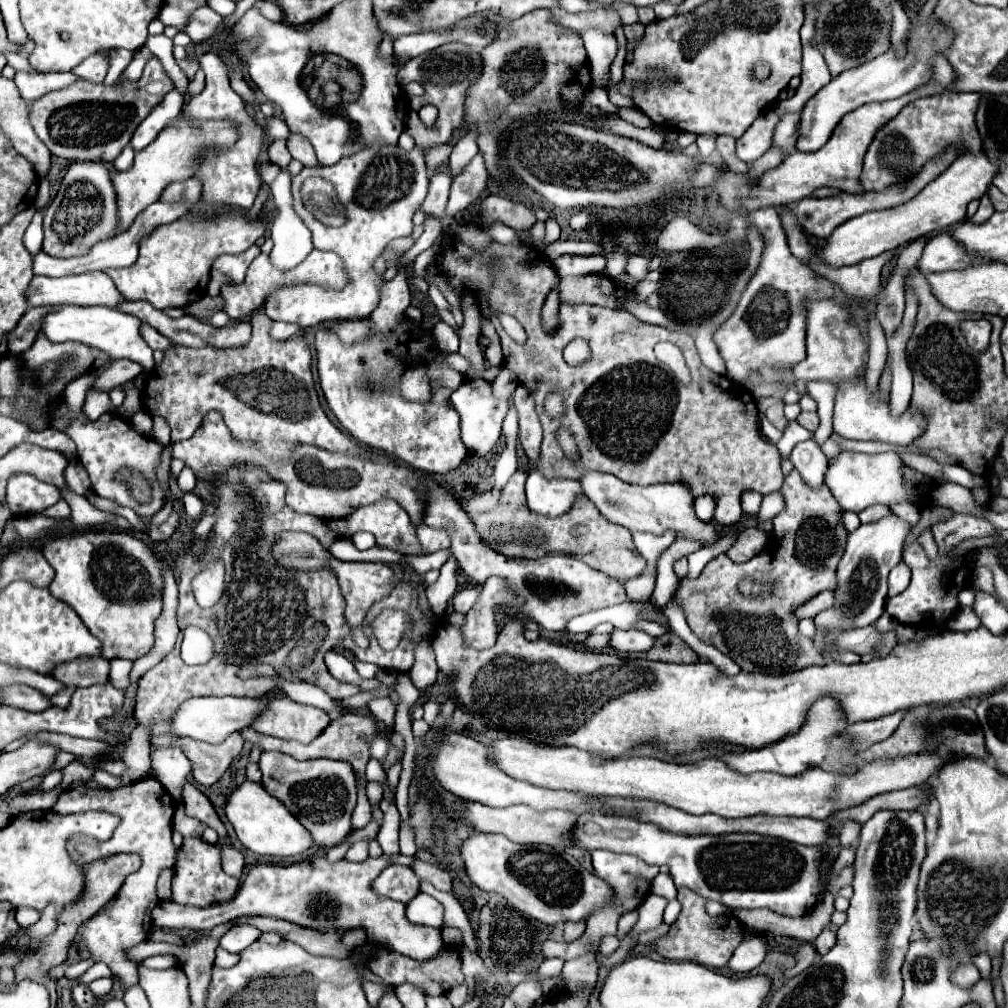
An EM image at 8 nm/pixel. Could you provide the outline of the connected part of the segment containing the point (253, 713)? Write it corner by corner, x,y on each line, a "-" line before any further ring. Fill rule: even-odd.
234,696
190,698
176,712
176,716
172,720
172,730
176,736
190,736
194,740
220,744
232,732
240,732
242,728
250,726
250,722
254,722
254,718
258,718
258,714
262,714
262,710
266,710
266,702
256,700
256,698
234,698

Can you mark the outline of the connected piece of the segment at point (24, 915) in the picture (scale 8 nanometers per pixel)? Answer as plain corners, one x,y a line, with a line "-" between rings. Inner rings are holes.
20,907
15,912
15,919
21,927
29,927
40,918
40,913
32,908

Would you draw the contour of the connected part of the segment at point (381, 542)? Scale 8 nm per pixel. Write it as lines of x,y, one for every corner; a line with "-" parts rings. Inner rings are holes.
380,500
372,506
362,506
354,510
348,518
350,534
358,530
372,532
376,546
396,550
400,554
424,554
418,544
416,526
410,522
410,516
398,502

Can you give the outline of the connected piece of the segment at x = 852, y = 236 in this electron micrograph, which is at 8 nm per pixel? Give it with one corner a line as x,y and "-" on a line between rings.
980,152
978,156
972,156
972,154
958,156
920,194
908,200
908,204
900,204
896,208
888,208
880,212
866,212
838,226
816,256
830,268
842,268
842,266
858,264
866,258
874,258
886,250
894,250
932,230
948,228
964,220
968,202
974,198
980,198
988,190
994,174
996,174
996,166
990,164
984,152

